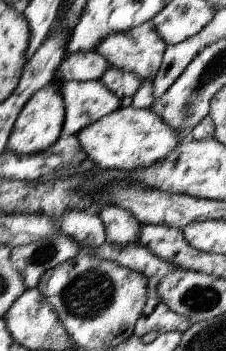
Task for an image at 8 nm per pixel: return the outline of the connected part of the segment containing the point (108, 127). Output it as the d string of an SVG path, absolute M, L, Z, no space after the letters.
M133 105L119 107L110 115L92 122L77 134L81 148L88 159L102 169L135 170L162 161L175 150L180 138L172 127L150 108L138 109Z

